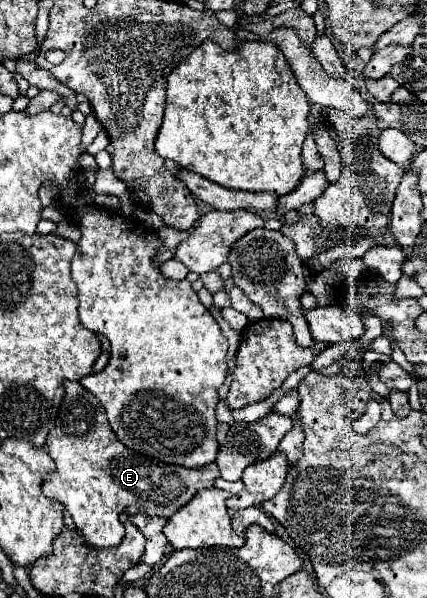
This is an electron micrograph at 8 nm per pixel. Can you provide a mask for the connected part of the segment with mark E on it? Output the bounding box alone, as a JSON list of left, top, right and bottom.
[43,382,219,548]

